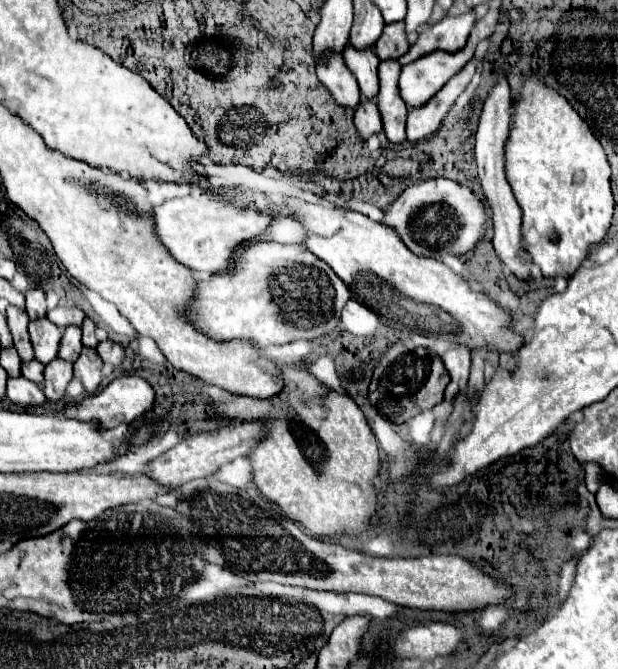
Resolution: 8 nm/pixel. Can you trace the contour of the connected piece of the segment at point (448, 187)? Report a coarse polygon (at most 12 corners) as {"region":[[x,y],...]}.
{"region":[[446,178],[408,186],[386,210],[416,256],[474,250],[482,200]]}

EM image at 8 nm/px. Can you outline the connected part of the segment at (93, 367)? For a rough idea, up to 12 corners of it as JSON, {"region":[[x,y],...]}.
{"region":[[84,346],[74,376],[94,394],[102,380],[102,358]]}

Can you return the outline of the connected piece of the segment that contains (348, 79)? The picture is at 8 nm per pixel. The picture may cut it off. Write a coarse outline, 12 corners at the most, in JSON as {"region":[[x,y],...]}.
{"region":[[342,54],[316,62],[318,80],[340,106],[360,102],[358,82]]}

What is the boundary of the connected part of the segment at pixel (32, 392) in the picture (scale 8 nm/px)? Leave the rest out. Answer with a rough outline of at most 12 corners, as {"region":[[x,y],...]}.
{"region":[[8,378],[6,396],[28,406],[42,404],[46,396],[34,382]]}

